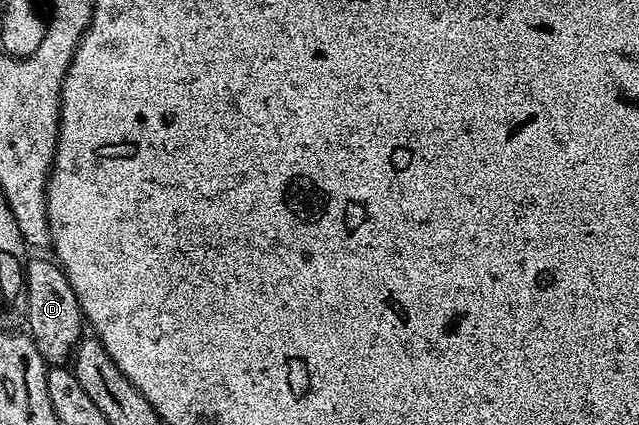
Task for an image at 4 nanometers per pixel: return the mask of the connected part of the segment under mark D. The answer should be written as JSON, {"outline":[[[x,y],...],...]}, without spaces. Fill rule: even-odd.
{"outline":[[[31,256],[26,262],[24,325],[28,336],[36,343],[36,351],[40,351],[47,366],[62,367],[73,358],[74,350],[78,348],[78,342],[84,336],[84,318],[80,303],[76,299],[76,291],[72,291],[72,283],[68,283],[62,266],[57,260],[47,257]]]}

